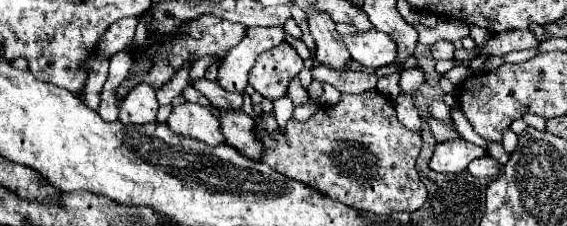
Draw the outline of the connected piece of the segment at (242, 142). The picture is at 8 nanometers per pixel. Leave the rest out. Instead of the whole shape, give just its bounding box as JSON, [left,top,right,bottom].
[219,109,263,159]

